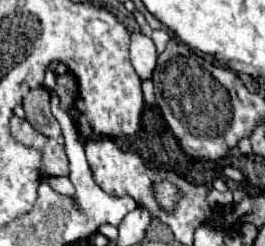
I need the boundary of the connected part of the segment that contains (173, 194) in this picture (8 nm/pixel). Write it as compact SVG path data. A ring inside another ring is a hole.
M161 181L155 184L155 197L163 209L171 211L177 205L177 187L170 181Z

